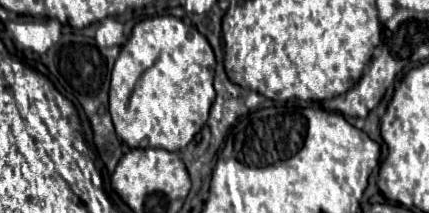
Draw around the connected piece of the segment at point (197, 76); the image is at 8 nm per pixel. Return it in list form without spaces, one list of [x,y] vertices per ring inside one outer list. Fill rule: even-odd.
[[[156,16],[156,18],[148,18],[148,20],[142,20],[134,26],[132,30],[132,36],[130,40],[122,46],[120,50],[120,56],[112,68],[112,80],[110,80],[110,116],[112,116],[112,122],[114,122],[114,128],[118,132],[118,136],[130,146],[130,148],[164,148],[168,152],[178,152],[182,148],[188,146],[188,142],[202,130],[202,126],[206,124],[208,120],[208,110],[216,98],[216,92],[214,92],[214,86],[212,86],[212,78],[214,78],[214,52],[212,52],[212,46],[208,44],[208,40],[196,30],[196,26],[192,24],[184,24],[180,18],[174,18],[174,16]]]

